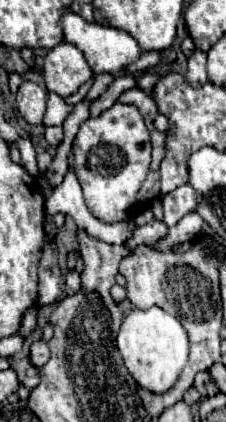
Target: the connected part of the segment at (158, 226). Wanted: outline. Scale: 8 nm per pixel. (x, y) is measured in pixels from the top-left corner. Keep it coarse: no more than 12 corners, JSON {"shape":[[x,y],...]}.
{"shape":[[161,220],[141,226],[125,246],[153,246],[169,232]]}

